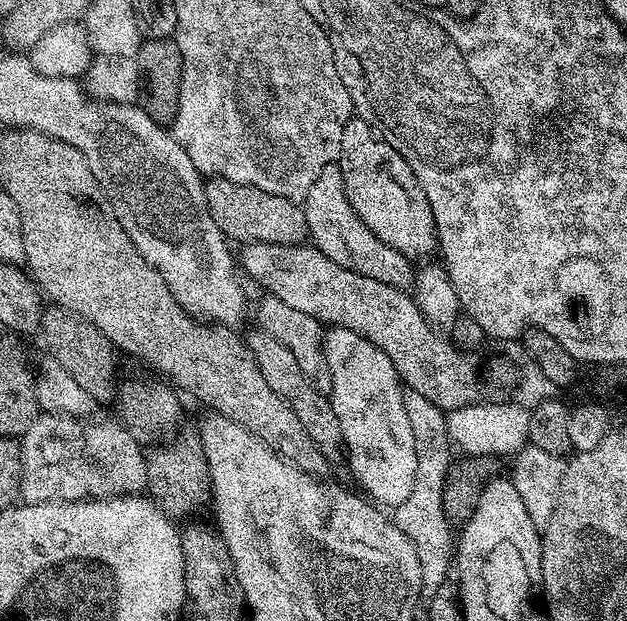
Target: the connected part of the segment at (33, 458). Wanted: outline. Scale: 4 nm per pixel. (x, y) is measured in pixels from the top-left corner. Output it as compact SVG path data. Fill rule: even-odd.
M55 411L45 412L37 416L36 422L22 434L22 448L20 458L24 474L20 484L20 497L29 505L43 505L45 503L59 503L62 501L91 501L93 499L107 499L110 497L135 497L143 494L148 488L148 458L145 450L130 435L130 431L125 427L124 422L119 419L113 421L88 421L92 419L81 419L71 415L61 415Z

